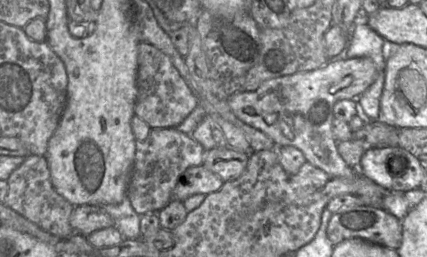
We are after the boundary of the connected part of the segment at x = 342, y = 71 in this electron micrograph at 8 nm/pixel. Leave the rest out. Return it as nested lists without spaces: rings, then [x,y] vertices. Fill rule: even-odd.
[[[370,58],[330,60],[319,69],[273,78],[265,81],[255,91],[235,93],[229,97],[228,104],[236,117],[266,134],[277,147],[293,146],[299,149],[308,163],[331,176],[355,178],[360,176],[360,172],[348,166],[337,150],[337,141],[332,132],[333,107],[340,100],[356,100],[376,79],[377,69]]]

